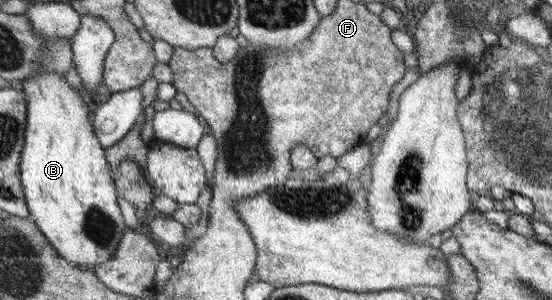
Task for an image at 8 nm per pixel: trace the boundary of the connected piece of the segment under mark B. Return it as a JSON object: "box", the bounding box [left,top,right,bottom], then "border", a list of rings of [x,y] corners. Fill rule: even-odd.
{"box":[16,70,126,272],"border":[[[41,70],[31,78],[16,83],[16,87],[24,93],[24,99],[27,100],[27,123],[18,179],[29,219],[66,261],[92,272],[95,266],[105,262],[112,255],[126,226],[123,226],[115,202],[114,180],[109,176],[109,166],[105,162],[103,148],[96,134],[93,134],[89,122],[89,110],[85,108],[77,90],[73,90],[63,76],[53,72]]]}

